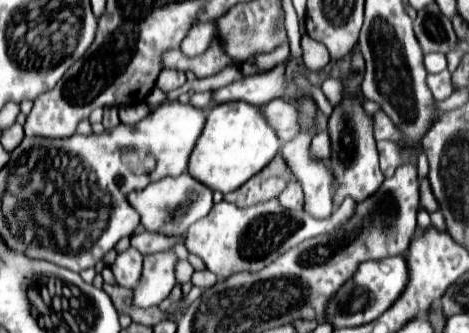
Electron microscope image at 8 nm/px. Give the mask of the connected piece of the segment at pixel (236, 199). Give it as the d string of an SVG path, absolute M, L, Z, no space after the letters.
M279 154L275 156L275 160L271 160L271 164L267 164L267 168L263 168L263 172L259 172L259 176L251 176L251 180L243 184L243 188L237 188L235 192L227 194L225 200L241 208L253 206L259 202L267 202L267 200L277 198L279 192L283 192L283 188L287 188L287 184L295 180L297 178L293 176L291 168Z

